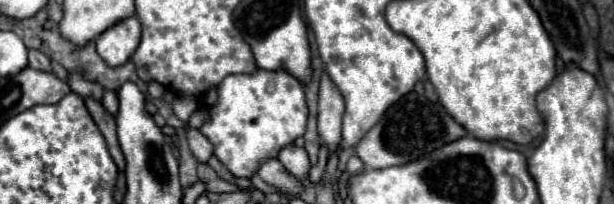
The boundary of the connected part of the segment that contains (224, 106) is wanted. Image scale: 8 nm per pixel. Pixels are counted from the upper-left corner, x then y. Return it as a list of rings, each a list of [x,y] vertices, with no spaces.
[[[258,69],[256,75],[228,75],[218,85],[218,103],[208,109],[210,117],[200,129],[214,145],[214,157],[218,157],[236,177],[252,177],[260,163],[276,157],[278,151],[290,143],[294,143],[306,131],[308,107],[304,97],[302,81],[298,81],[288,71],[264,71]]]

